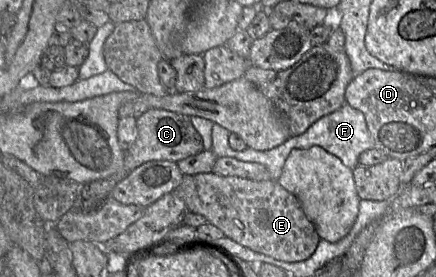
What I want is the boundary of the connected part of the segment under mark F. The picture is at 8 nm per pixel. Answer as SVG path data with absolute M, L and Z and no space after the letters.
M344 103L338 110L320 118L303 134L291 136L283 144L270 150L258 151L247 147L243 151L236 151L229 145L229 134L230 132L226 128L214 123L212 127L211 151L217 157L232 157L244 162L262 164L270 173L271 180L275 181L280 177L284 163L293 149L308 149L312 146L320 146L338 157L345 166L353 170L359 165L358 158L360 154L374 148L374 141L368 130L364 114L347 103Z

